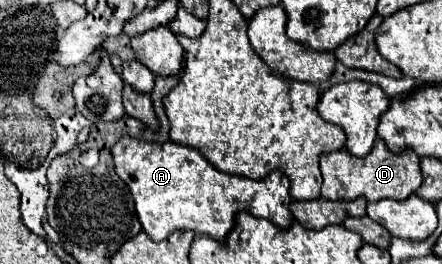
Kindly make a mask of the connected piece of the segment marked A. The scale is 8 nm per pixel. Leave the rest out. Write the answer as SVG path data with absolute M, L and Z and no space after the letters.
M122 137L110 153L114 157L116 175L128 185L136 215L144 233L152 241L162 241L174 229L190 229L198 235L210 235L220 241L232 229L234 215L240 211L268 219L284 229L292 225L290 181L280 171L272 171L258 181L228 175L214 169L214 165L210 165L210 161L196 149L174 141L150 143L136 137Z

